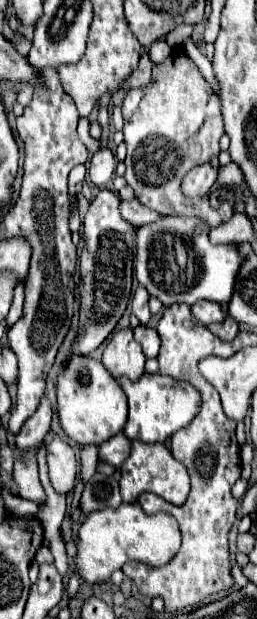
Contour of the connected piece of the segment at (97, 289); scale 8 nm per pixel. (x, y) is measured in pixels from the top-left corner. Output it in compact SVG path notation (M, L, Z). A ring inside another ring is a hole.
M102 189L84 217L84 249L80 255L80 331L72 355L92 353L116 327L130 301L136 257L136 227L120 215L120 197Z

